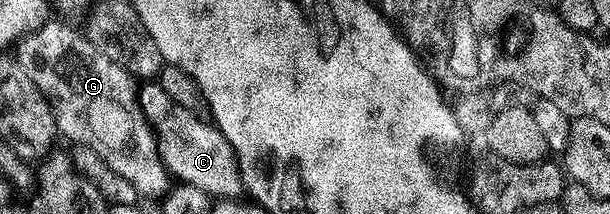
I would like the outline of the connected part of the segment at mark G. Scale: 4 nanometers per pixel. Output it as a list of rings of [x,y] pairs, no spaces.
[[[47,21],[43,27],[21,40],[16,47],[16,58],[24,73],[28,73],[32,81],[36,81],[36,89],[40,89],[40,93],[50,103],[59,136],[63,140],[71,139],[71,144],[90,147],[100,153],[108,169],[127,179],[138,190],[139,196],[165,196],[171,190],[172,176],[162,164],[162,157],[158,153],[158,140],[152,134],[152,126],[146,119],[140,102],[140,87],[134,76],[116,65],[116,61],[108,61],[108,57],[96,50],[79,28],[77,31],[76,28],[69,27],[66,24],[69,22],[66,21],[54,22]]]

